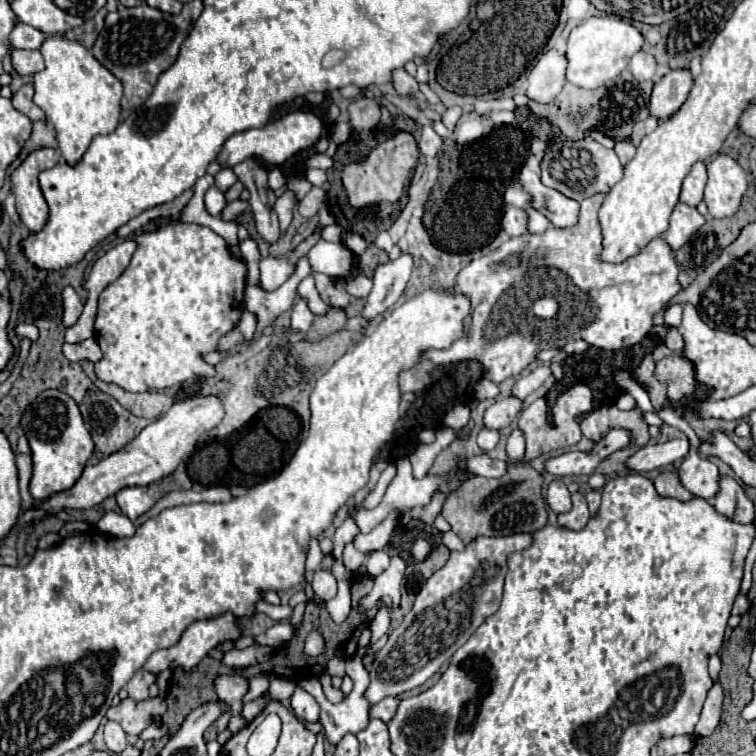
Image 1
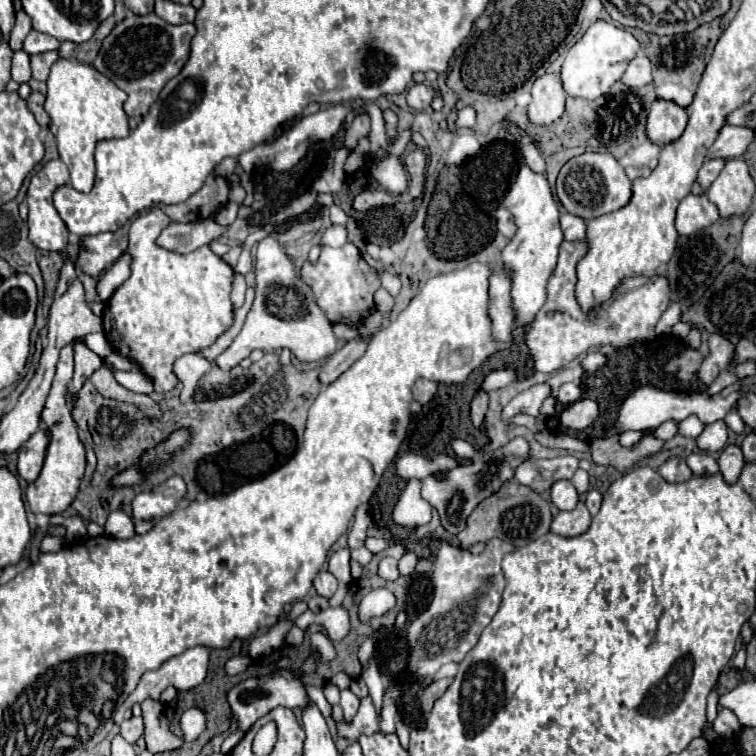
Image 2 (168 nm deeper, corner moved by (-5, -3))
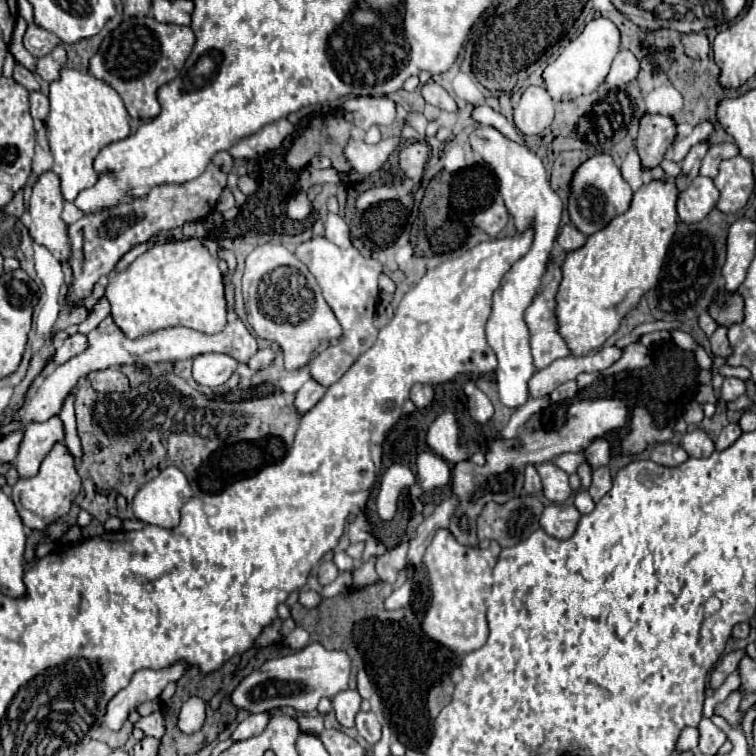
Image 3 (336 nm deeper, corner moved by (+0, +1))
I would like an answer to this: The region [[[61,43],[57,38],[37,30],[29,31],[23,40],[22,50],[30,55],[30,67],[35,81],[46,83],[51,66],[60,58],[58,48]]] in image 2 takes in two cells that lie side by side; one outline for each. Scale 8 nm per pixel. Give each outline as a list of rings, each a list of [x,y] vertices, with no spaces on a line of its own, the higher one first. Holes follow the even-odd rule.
[[[32,29],[23,40],[22,50],[29,55],[43,54],[43,52],[58,51],[61,43],[53,36]]]
[[[58,51],[43,52],[43,54],[30,55],[30,67],[35,81],[46,83],[51,66],[60,58]]]

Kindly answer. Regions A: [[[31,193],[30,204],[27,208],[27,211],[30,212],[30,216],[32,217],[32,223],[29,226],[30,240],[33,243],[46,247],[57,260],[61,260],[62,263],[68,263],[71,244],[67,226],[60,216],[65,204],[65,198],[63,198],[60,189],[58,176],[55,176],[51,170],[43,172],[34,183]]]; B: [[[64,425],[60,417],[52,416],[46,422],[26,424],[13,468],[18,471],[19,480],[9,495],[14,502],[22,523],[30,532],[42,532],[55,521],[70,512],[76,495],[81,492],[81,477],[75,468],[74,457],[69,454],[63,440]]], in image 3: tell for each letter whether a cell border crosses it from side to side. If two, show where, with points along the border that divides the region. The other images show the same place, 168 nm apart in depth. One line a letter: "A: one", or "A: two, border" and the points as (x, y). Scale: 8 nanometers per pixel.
A: one
B: two, border (62, 443), (56, 443), (49, 450), (34, 475), (19, 477)

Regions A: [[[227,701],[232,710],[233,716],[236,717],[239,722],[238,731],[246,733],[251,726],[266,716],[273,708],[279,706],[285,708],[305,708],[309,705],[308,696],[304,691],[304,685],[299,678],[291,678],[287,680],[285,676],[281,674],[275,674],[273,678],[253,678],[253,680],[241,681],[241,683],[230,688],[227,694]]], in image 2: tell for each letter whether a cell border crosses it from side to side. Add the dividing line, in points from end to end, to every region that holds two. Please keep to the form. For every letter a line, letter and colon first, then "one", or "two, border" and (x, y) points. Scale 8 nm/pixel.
A: one

